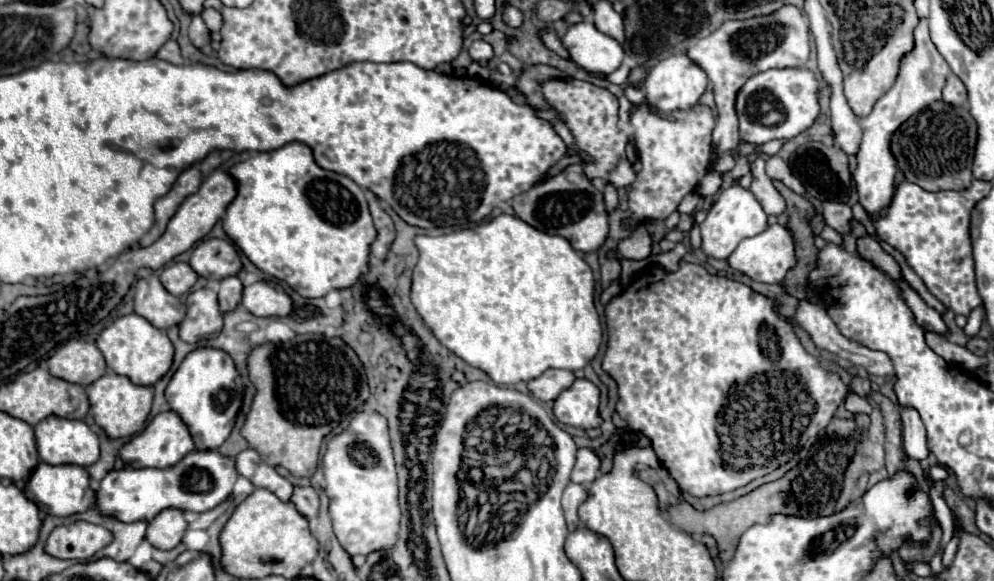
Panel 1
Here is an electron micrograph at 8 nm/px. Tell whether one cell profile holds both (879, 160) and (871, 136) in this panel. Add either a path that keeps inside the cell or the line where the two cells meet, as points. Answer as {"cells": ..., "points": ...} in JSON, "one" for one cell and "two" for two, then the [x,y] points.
{"cells":"one","points":[[876,148]]}

